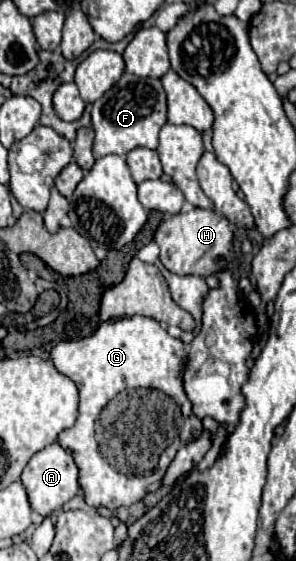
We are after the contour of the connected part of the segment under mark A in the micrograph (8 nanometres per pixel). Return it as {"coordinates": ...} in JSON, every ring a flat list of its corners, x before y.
{"coordinates":[[51,443,49,447,37,451,37,455,33,455,33,459,29,459,29,463,25,465,25,469,21,473,21,481,27,489,31,509,35,513,39,513,41,517,49,515,55,509,61,509,61,505,67,503,69,499,73,499,79,491,77,473,79,471,77,471,77,465,75,465,71,453,65,451,59,443]]}

